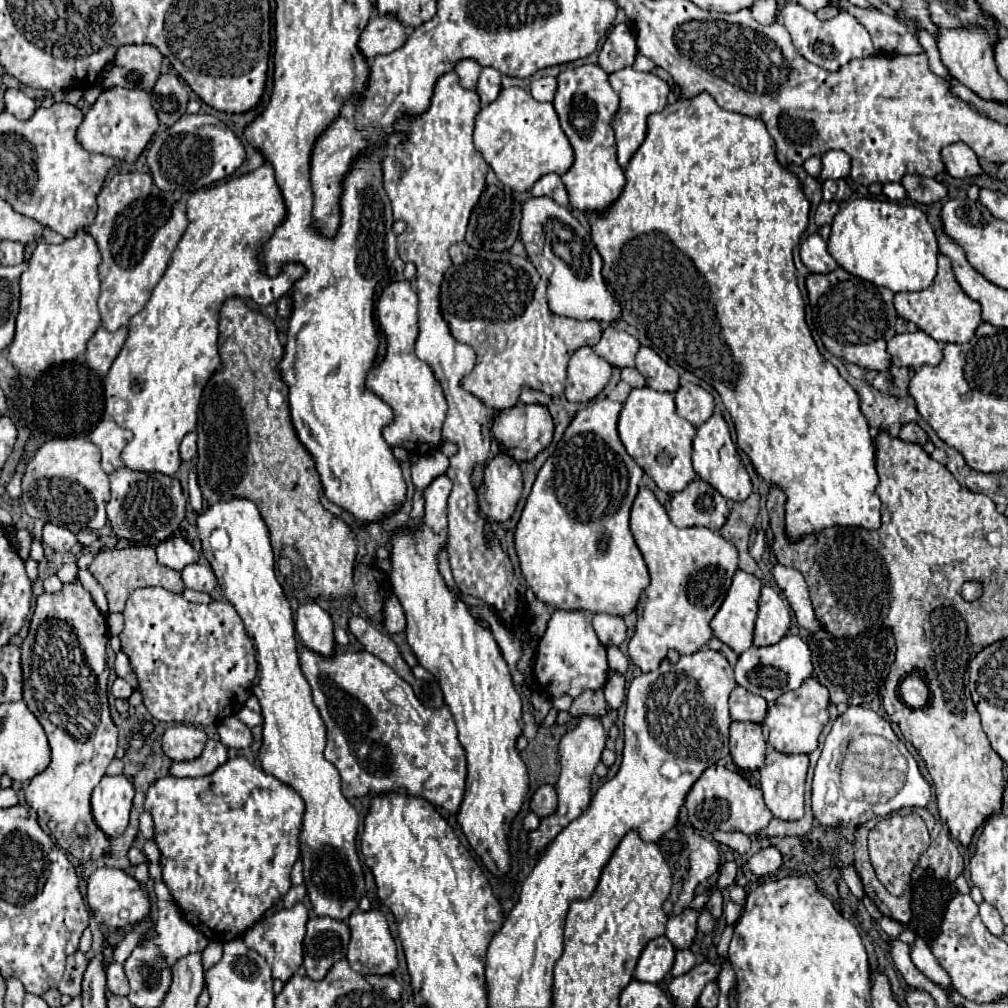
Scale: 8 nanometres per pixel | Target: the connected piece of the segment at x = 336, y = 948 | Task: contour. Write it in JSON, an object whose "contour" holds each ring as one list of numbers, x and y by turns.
{"contour":[[312,917,304,937,304,967,314,981,324,979,328,969,346,957,350,929,346,921,332,917]]}

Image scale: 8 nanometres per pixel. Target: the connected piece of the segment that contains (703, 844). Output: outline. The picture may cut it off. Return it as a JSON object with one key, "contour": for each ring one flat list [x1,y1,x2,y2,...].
{"contour":[[684,817,678,819,678,823,682,825,682,835,690,847,690,871,688,871,688,879,684,881,682,893,678,897,678,901,674,903,673,911,669,916,676,916,680,914,686,905,692,903,695,896,695,889,698,883,710,879,718,867,720,867,720,853,718,847,704,839,702,835,696,835,694,829,690,827,688,821,684,821]]}

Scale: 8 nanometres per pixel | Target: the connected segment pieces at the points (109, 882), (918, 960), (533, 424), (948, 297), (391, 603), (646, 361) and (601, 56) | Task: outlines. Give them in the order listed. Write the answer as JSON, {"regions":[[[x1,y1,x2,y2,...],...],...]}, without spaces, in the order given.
{"regions":[[[102,867,96,869,90,879,88,879,88,893,86,893,88,905,94,911,94,917,108,925,108,927,130,927,138,921,144,921,150,913,152,901,150,901,150,893,148,889,144,889,132,875,124,873,122,869,114,869,114,867]],[[920,935,916,937,916,943,914,943,914,947,912,947,912,961,914,961,914,965,916,965,930,981,934,981,936,985,940,985,940,987,946,989,946,991,952,991,952,989,954,989,950,975,936,963,930,947,926,945,926,941,924,941]],[[516,405,516,407,500,411,494,421,496,421,496,423,492,423,494,439,502,445,500,447,502,453,510,455,518,463,532,461,542,449,546,449,552,443,552,433,554,433,552,417,550,417,548,409,542,405]],[[938,255,938,275,934,283,924,291,914,293,896,293,894,295,894,307,900,317,916,323,924,333,928,333,932,339,940,343,966,343,972,339,976,327,980,325,980,303,970,299,962,287,958,285,950,259,946,255]],[[390,597,384,605,384,627,390,633,400,633,406,627,406,619,404,619,404,611,402,605,396,597]],[[640,347,638,355,636,355,636,369,646,379,646,385,656,391,674,393,676,387,680,385,678,373,648,347]],[[628,23,614,25,598,53,598,63,606,73,614,73,622,67,630,67,636,59,636,39]]]}

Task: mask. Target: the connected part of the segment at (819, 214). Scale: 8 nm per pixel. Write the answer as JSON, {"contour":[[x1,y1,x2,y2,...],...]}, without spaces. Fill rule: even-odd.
{"contour":[[822,201,820,203,820,207,816,209,816,217,814,217,814,221,816,221,816,225,820,227,820,225,824,225,824,223,832,223,832,219,834,219,834,215,838,213,838,203,836,201]]}

